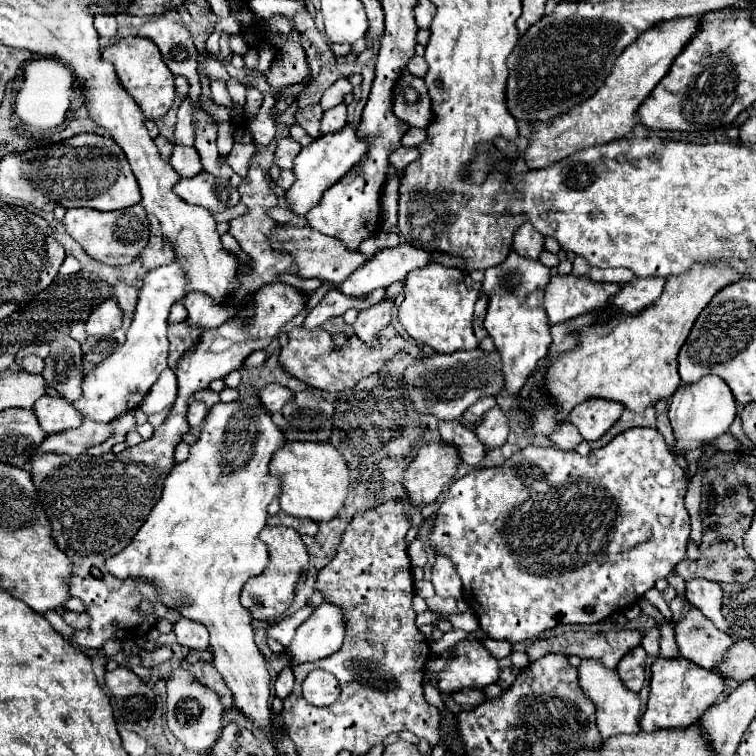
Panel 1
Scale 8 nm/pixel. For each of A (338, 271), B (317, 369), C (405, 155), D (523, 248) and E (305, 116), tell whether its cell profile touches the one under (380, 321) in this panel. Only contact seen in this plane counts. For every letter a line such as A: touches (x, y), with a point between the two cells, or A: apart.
A: apart
B: touches (375, 337)
C: apart
D: apart
E: apart

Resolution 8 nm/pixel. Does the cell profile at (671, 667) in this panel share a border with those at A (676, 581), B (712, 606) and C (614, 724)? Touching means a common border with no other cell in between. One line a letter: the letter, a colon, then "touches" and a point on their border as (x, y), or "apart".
A: apart
B: apart
C: touches (639, 723)

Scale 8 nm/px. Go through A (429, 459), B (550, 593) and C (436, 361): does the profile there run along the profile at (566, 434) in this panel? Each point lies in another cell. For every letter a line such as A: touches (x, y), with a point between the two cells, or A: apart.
A: apart
B: touches (562, 450)
C: apart

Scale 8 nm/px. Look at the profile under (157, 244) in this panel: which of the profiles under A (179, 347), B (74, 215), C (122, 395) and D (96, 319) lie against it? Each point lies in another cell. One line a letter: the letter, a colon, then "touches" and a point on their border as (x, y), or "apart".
A: apart
B: touches (148, 234)
C: touches (161, 266)
D: apart

